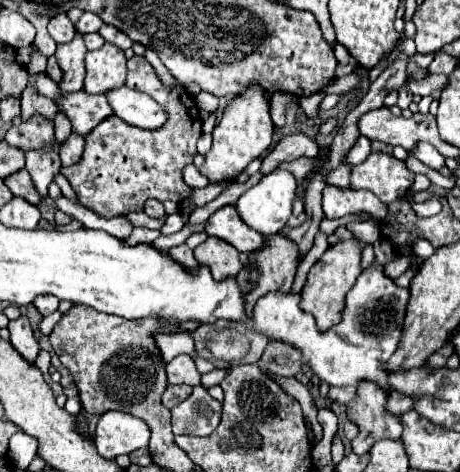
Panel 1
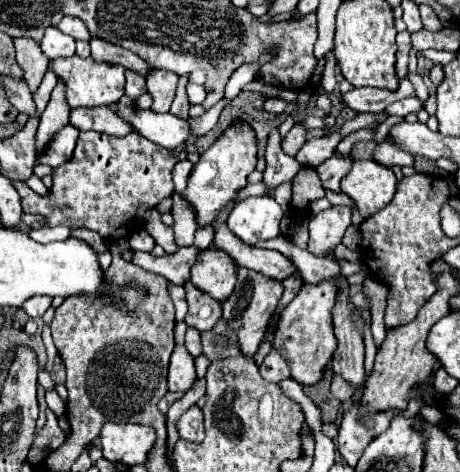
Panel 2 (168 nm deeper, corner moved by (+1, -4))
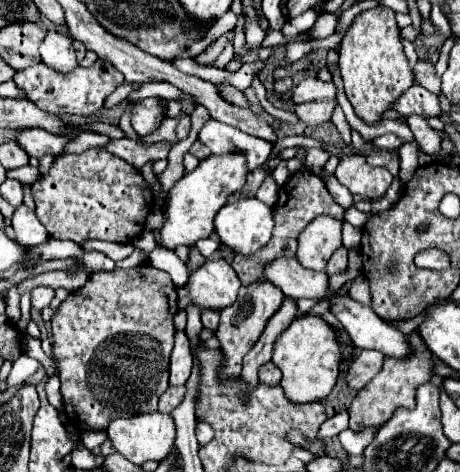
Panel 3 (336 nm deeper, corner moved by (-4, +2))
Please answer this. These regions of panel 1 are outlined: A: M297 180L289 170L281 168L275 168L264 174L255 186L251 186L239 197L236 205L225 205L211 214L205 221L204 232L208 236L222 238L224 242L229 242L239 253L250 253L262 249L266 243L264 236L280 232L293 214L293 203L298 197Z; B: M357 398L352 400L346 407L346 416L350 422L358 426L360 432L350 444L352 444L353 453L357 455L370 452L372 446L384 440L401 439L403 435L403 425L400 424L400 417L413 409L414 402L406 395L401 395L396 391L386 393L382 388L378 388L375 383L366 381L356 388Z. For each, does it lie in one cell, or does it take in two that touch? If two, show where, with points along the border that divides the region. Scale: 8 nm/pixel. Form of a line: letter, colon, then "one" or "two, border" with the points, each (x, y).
A: two, border (236, 205), (235, 209), (242, 220), (263, 236)
B: two, border (388, 393), (384, 408), (388, 412), (400, 416)

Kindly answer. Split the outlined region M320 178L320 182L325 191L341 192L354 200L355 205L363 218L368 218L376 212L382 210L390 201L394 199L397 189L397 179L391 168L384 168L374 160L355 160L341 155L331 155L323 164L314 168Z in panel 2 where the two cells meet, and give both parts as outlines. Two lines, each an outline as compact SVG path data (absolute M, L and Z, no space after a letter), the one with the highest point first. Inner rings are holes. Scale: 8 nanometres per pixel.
M331 155L323 164L314 168L316 174L320 178L320 182L325 191L341 192L341 181L345 174L349 172L353 165L353 159L349 157L341 157L341 155Z
M374 160L353 161L341 181L341 191L354 200L363 218L382 210L394 199L397 181L391 168L384 168Z

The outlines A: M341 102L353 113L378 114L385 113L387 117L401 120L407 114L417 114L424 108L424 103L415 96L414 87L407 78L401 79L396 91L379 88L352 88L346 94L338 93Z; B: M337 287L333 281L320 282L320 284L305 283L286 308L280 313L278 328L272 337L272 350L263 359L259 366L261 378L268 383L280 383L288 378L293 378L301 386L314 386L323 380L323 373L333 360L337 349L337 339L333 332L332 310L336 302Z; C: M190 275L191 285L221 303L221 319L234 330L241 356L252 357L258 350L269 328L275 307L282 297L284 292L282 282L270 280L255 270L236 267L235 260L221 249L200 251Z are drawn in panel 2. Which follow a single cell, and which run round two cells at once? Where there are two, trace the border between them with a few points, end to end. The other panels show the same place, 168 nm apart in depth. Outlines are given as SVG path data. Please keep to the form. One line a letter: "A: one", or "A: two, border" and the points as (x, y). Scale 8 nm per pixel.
A: two, border (414, 95), (401, 97), (390, 103), (384, 111)
B: two, border (273, 348), (278, 351), (287, 363), (291, 377)
C: two, border (237, 267), (236, 281), (232, 292), (221, 303)

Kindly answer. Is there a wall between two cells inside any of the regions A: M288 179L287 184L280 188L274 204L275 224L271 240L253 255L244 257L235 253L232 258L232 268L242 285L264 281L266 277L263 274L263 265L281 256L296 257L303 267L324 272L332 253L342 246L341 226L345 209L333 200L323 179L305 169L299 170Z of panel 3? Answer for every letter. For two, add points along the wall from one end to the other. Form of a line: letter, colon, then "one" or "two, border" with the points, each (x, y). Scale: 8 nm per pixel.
A: two, border (342, 219), (326, 213), (317, 215), (300, 232), (297, 238), (296, 256)

